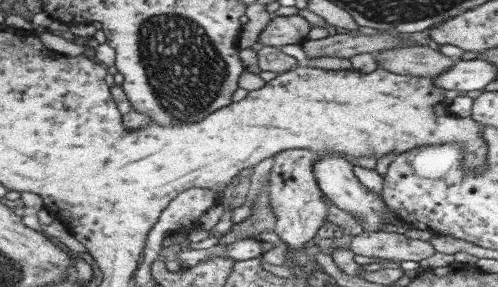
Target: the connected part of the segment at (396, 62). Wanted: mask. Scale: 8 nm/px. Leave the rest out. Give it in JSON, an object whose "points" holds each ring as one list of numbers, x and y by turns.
{"points":[[406,46,374,54,378,68,392,74,433,78,454,65,452,59,429,46]]}

